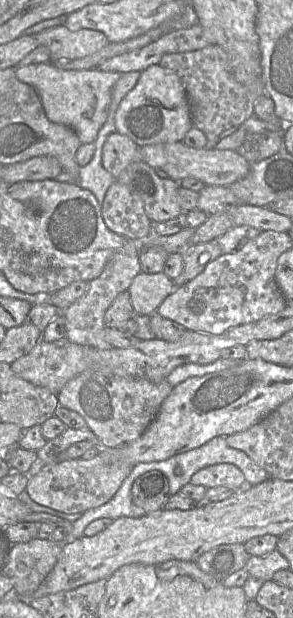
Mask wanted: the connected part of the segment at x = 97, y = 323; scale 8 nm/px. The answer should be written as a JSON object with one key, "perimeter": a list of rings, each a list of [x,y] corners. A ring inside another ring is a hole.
{"perimeter":[[[126,239],[123,247],[115,252],[106,264],[101,275],[88,282],[87,292],[66,309],[60,310],[60,314],[66,318],[65,338],[79,345],[91,346],[102,350],[112,348],[104,339],[105,312],[120,293],[128,290],[133,279],[140,272],[138,242]]]}

